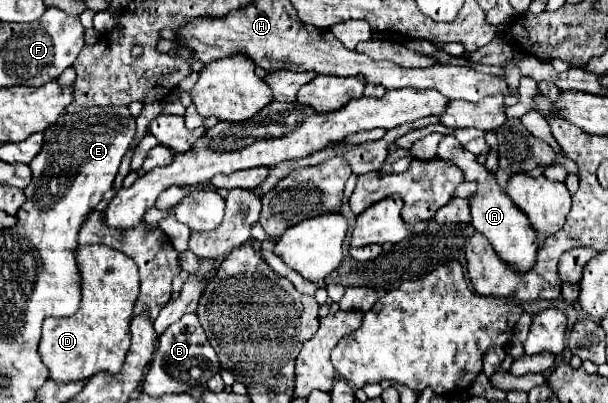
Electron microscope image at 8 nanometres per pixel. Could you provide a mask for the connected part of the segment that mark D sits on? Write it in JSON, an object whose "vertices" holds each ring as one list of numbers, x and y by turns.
{"vertices":[[85,245,77,251,77,263,83,273,81,307,71,317,45,319,39,343,41,361,57,383,85,381,101,371,119,373,131,343,129,323,139,295,139,271,133,259,107,245]]}

